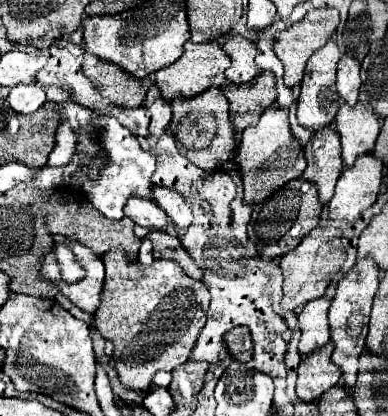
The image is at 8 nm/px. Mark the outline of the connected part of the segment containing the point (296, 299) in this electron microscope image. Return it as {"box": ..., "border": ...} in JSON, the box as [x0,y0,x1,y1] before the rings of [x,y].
{"box":[279,225,347,309],"border":[[[335,225],[311,229],[309,237],[305,235],[303,241],[299,243],[299,247],[291,249],[279,261],[283,277],[285,277],[281,307],[283,309],[301,309],[305,303],[325,295],[325,291],[329,287],[329,281],[325,281],[325,279],[335,277],[333,269],[337,267],[337,263],[343,265],[345,257],[347,257],[347,249],[341,245],[341,229],[337,229]]]}

